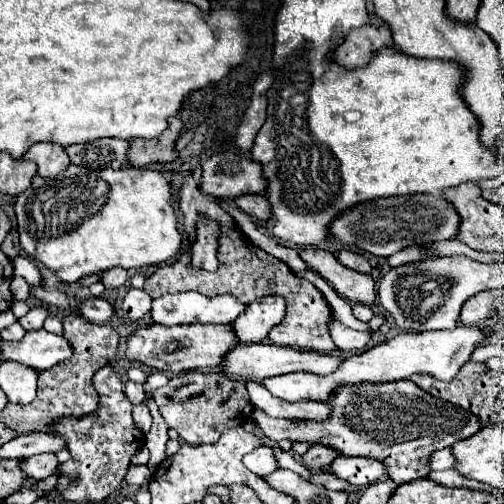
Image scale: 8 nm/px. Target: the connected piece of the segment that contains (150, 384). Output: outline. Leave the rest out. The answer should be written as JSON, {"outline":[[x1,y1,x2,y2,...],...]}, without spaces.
{"outline":[[154,372,151,373,148,377,147,382,144,384,145,392,147,394,147,397,151,397,151,393,153,392,154,388,159,388,163,384,168,384,169,378,164,372]]}

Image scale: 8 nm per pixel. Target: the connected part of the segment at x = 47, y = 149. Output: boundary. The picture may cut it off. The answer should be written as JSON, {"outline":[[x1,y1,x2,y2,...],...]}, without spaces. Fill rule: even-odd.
{"outline":[[50,142,34,144,22,156,22,160,36,162,38,164,38,176,42,176,42,178,56,178,70,164,64,148,60,144,50,144]]}

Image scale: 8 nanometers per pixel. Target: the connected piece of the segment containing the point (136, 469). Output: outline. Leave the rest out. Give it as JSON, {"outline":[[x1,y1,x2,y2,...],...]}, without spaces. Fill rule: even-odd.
{"outline":[[130,466,124,480,126,480,128,484,138,484,138,486,142,486,142,484,148,484,150,478,152,478,152,474,150,474,150,470,148,470,146,466]]}

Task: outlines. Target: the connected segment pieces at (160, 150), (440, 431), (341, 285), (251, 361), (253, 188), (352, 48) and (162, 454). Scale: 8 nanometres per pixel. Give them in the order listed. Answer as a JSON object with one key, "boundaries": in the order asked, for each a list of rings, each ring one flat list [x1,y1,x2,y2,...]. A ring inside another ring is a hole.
{"boundaries":[[[168,118,168,128,156,140,132,140,128,150,130,166,146,166,152,162,170,162,178,154,174,152,174,142,182,132,182,122,178,118]],[[402,380,402,382,388,382,388,384,360,384,360,386,344,386,342,390,338,390,332,398,332,416,326,422,288,422,282,418,270,418,266,416,262,410,254,410,252,412,254,422,260,424,262,432,270,438,270,440,292,440,292,442,312,442,312,444,324,444,330,446,334,450,338,450,344,456,370,456,370,458,378,458,386,464,390,478,396,484,406,484,418,478,428,478,430,468,428,468,428,456,434,450,440,448,450,448,454,442,458,440,466,440,470,436,476,434,480,426,480,420,450,404,444,400,434,398,432,394,426,394,424,390,420,390,414,382,410,380]],[[302,248,298,254,308,264,308,268,318,272,338,294,342,294,342,298,362,304,374,302,374,282,368,274,346,270,346,266,342,266,338,258,328,250]],[[252,344,252,346,236,346,222,358,220,368,222,374,234,380,242,382,262,382,272,376,288,374,288,372,312,372,312,374,330,374,340,366,342,358,332,356,332,354,316,354,316,352,300,352,294,348,284,348,284,346,274,346,274,344]],[[228,150,202,164,198,190,214,198,236,198,240,194,262,194,266,190,266,182,258,162,246,160]],[[366,26,366,28,358,28,352,30,346,36,346,42,342,46,338,46,332,54,334,62,346,66,346,68,356,68,356,66,364,66,372,54,378,48,390,48,394,46,392,34,388,26]],[[154,400,148,402,148,410,154,418,154,424,150,428,150,432,146,434,146,448,150,450,150,460,148,460,148,468,152,472,156,472,156,468,162,464,164,458,168,458,166,454,166,442,168,442,168,426,164,422,164,418,158,412,158,406,154,404]]]}

